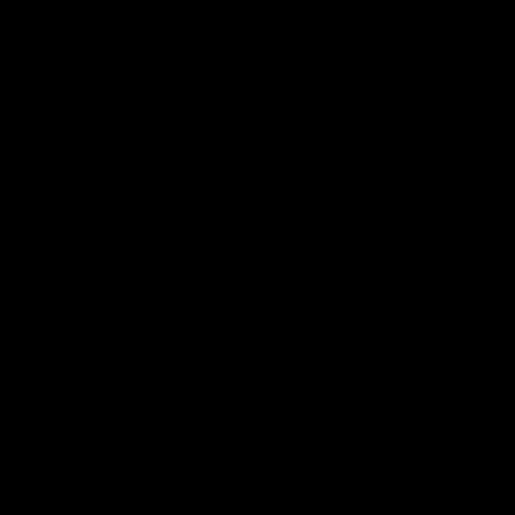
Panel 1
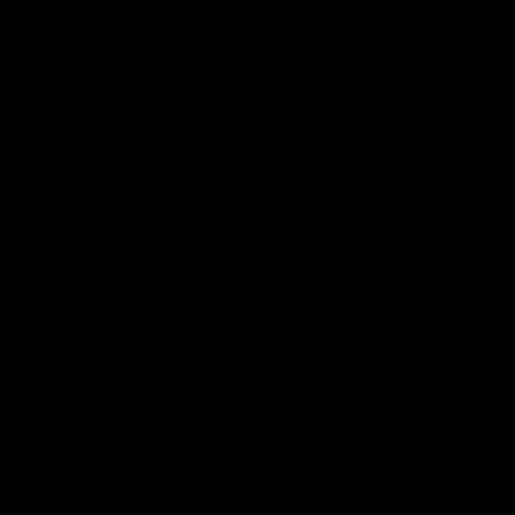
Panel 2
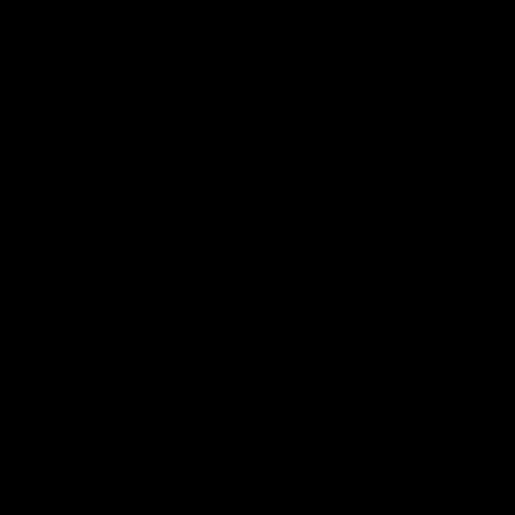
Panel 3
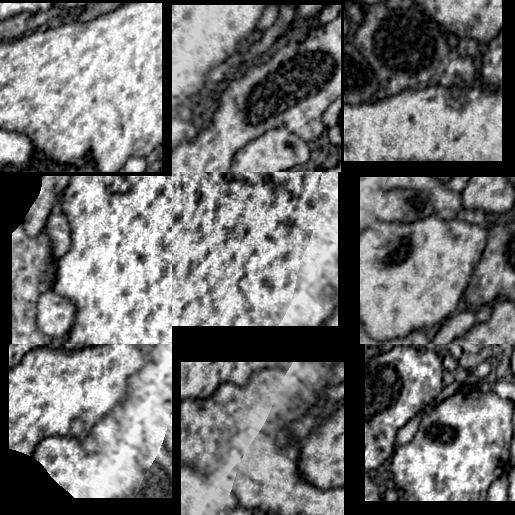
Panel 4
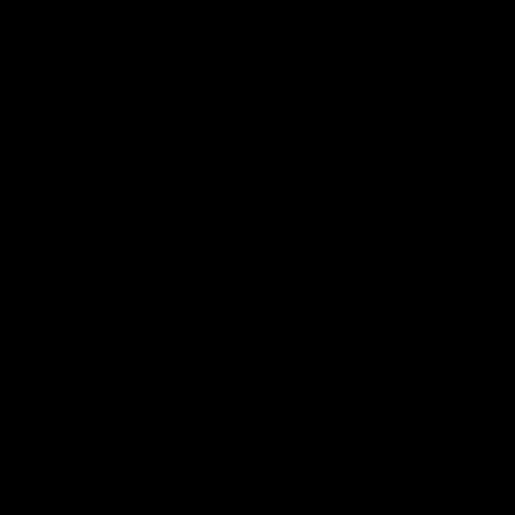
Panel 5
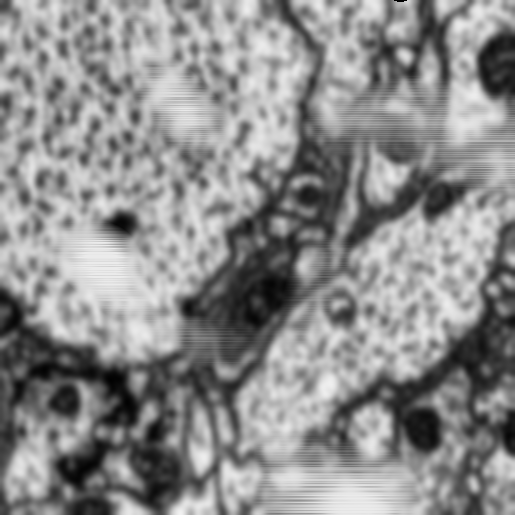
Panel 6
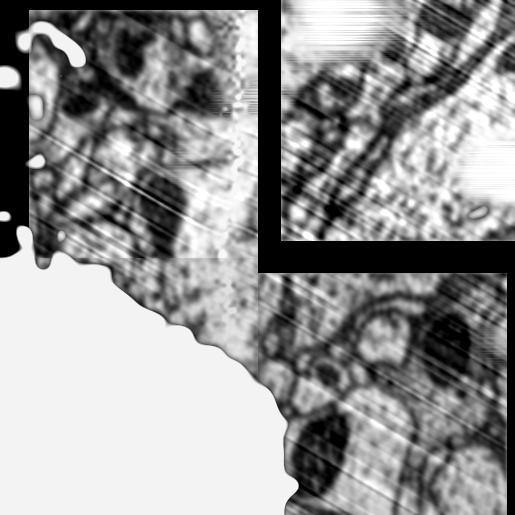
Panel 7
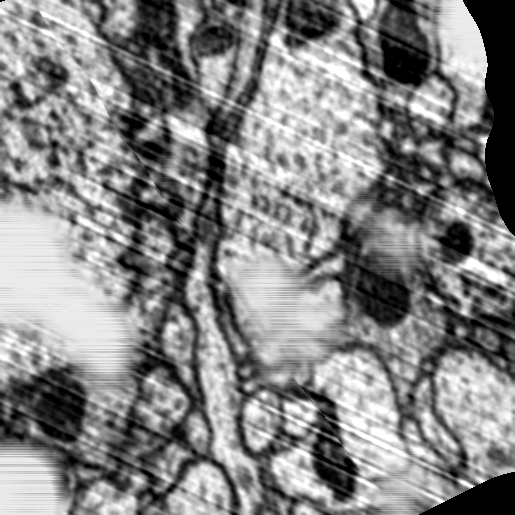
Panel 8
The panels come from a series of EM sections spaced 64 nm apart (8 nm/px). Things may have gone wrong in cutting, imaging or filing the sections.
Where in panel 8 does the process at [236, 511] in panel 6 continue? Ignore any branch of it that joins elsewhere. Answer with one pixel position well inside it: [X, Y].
[262, 419]

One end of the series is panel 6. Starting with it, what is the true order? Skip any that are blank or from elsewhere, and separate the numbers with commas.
6, 7, 8, 4

